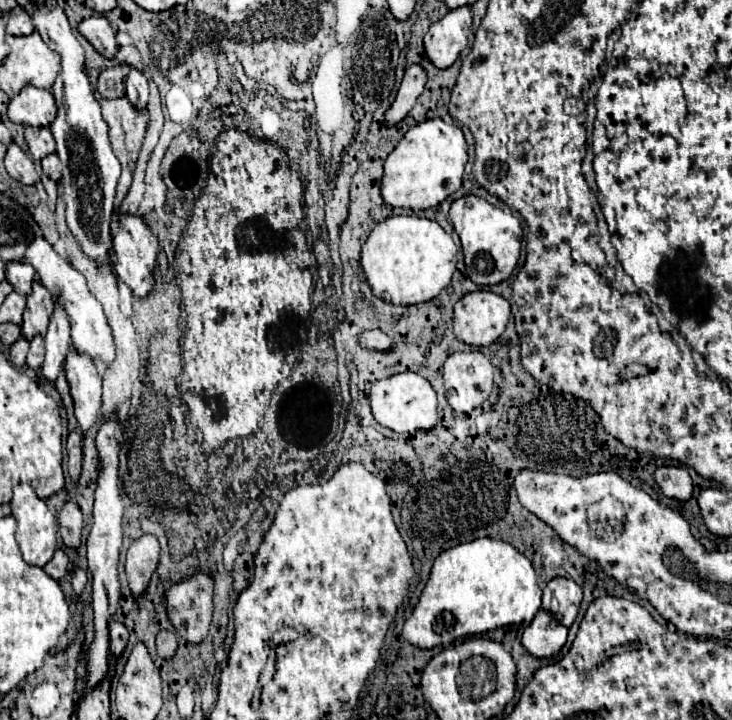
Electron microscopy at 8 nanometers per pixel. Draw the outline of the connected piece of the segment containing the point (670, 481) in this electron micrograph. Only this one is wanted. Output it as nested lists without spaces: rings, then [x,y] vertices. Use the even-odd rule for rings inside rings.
[[[659,467],[655,471],[655,481],[671,499],[689,501],[693,495],[693,481],[685,467]]]

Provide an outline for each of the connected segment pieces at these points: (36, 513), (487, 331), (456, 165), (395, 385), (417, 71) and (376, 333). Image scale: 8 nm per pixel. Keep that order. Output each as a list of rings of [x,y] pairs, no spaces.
[[[21,483],[13,489],[11,515],[17,521],[17,543],[21,547],[23,559],[29,565],[45,567],[57,549],[57,519],[55,519],[55,515],[49,511],[45,501],[39,499],[35,495],[35,491],[31,489],[31,485],[27,485],[27,483]]]
[[[473,291],[455,303],[455,335],[467,345],[485,347],[499,339],[511,317],[509,301],[493,291]]]
[[[427,119],[411,127],[387,157],[381,195],[385,203],[411,211],[425,211],[437,207],[461,187],[465,163],[467,141],[461,127],[453,123],[449,125],[443,119]]]
[[[399,373],[387,379],[375,381],[369,393],[371,411],[375,419],[395,433],[407,433],[417,429],[431,429],[437,423],[437,397],[431,383],[417,373]]]
[[[411,65],[405,71],[405,77],[403,77],[403,83],[397,91],[395,103],[385,113],[385,123],[387,125],[395,125],[401,119],[405,119],[405,115],[413,109],[417,97],[423,93],[425,83],[427,83],[427,71],[421,65]]]
[[[371,329],[359,335],[359,345],[369,351],[389,351],[393,347],[393,339],[381,329]]]

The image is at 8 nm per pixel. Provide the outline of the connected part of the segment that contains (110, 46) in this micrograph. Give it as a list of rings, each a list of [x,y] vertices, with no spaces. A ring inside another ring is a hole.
[[[97,15],[97,17],[89,17],[85,21],[79,23],[77,31],[107,59],[113,59],[119,51],[119,45],[115,41],[115,29],[113,25],[103,17],[103,15]]]

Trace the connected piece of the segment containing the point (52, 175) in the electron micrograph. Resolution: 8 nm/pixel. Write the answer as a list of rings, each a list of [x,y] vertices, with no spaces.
[[[55,153],[43,157],[41,163],[43,163],[43,171],[49,175],[49,179],[53,179],[53,181],[61,179],[61,161],[59,161],[59,157]]]

